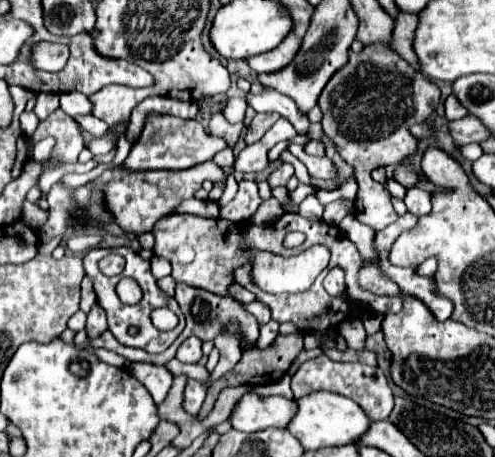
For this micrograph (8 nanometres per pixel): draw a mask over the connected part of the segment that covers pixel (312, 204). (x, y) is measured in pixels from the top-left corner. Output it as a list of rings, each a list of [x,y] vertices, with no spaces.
[[[314,194],[309,195],[299,205],[299,214],[310,220],[322,219],[324,207]]]

